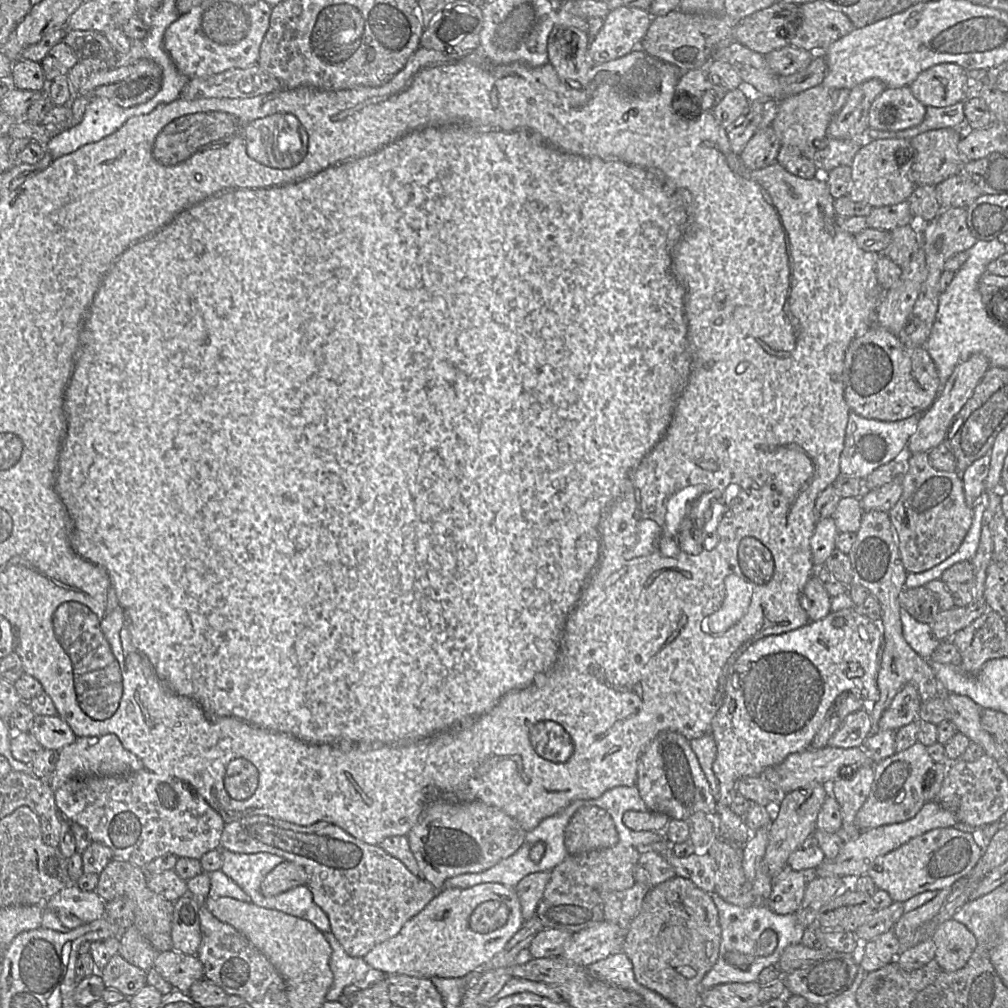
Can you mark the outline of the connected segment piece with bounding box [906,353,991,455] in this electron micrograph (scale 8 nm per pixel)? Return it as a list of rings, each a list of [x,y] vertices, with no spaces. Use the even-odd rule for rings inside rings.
[[[975,353],[953,370],[947,381],[942,385],[933,404],[923,413],[916,431],[910,436],[906,446],[906,453],[908,455],[920,452],[927,453],[943,443],[945,434],[953,418],[970,399],[975,387],[990,367],[990,362],[986,356],[981,353]]]

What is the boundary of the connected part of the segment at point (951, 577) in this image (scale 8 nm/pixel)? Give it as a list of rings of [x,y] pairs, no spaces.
[[[961,561],[946,569],[940,580],[953,597],[955,606],[964,607],[971,604],[975,575],[970,561]]]

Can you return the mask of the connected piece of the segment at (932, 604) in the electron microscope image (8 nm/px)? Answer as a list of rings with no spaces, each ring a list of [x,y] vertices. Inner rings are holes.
[[[924,586],[906,589],[899,594],[899,603],[917,621],[930,625],[940,608],[937,599]]]

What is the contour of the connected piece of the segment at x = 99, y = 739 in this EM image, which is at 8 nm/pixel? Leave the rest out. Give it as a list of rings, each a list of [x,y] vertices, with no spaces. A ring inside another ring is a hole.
[[[115,734],[85,736],[76,738],[75,741],[59,751],[59,758],[54,770],[42,780],[46,780],[46,784],[55,792],[65,782],[74,778],[126,776],[143,768],[141,760],[125,749]]]

